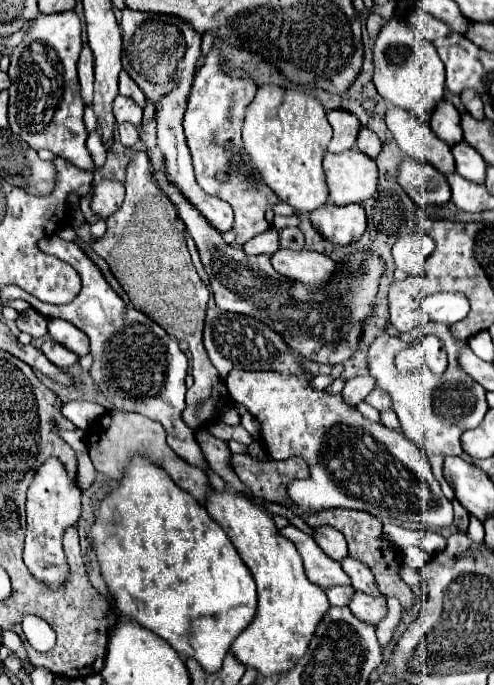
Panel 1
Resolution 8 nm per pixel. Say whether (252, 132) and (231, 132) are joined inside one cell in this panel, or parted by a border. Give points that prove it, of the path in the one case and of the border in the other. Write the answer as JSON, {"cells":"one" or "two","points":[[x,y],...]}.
{"cells":"two","points":[[258,87],[255,99],[246,111],[242,127],[242,141],[245,154],[258,172],[260,181],[271,188],[273,192],[276,192],[280,201]]}

